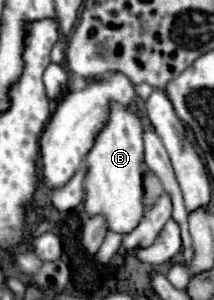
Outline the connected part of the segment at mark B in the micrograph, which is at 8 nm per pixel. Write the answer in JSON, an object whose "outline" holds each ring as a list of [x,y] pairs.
{"outline":[[[113,105],[113,113],[109,117],[109,125],[97,137],[89,157],[85,159],[87,165],[87,179],[85,179],[85,213],[87,217],[101,215],[107,221],[107,229],[119,235],[131,233],[139,221],[143,219],[143,175],[141,175],[141,161],[143,161],[143,123],[137,113],[129,109],[121,109],[121,105]]]}

